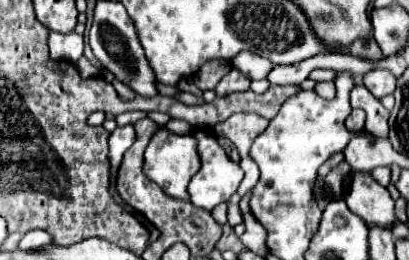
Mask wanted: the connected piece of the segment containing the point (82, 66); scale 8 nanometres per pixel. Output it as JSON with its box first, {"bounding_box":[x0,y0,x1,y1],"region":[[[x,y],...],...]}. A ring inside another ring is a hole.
{"bounding_box":[76,56,100,79],"region":[[[81,56],[76,63],[76,67],[84,79],[96,77],[100,74],[100,69],[96,68],[85,56]],[[96,74],[97,75],[94,75]]]}

